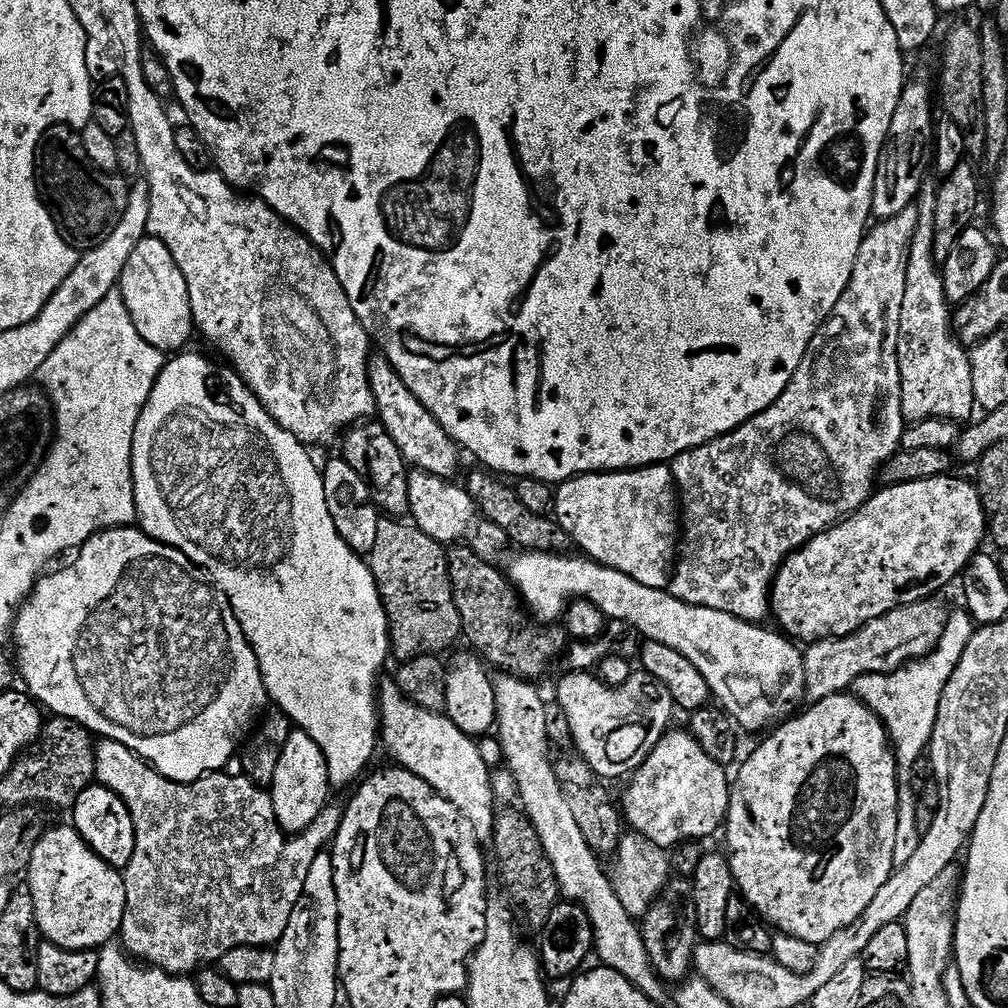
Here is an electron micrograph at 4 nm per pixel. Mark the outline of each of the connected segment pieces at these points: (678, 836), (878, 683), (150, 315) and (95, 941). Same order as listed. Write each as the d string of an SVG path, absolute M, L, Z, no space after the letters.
M669 731L655 741L656 749L644 760L644 765L628 780L626 787L630 790L630 798L622 798L622 812L630 812L632 798L638 800L638 794L642 798L642 804L652 804L654 794L658 794L658 788L670 788L670 800L668 808L662 808L662 834L646 834L645 839L657 845L657 847L672 850L675 844L683 840L700 840L703 836L712 836L716 831L721 831L728 814L728 797L730 795L730 776L727 776L725 765L719 764L714 758L707 756L700 748L698 741L694 740L689 731Z
M949 611L946 616L944 633L935 652L923 660L913 660L896 672L883 672L863 676L853 682L850 692L868 708L884 726L891 747L894 749L894 764L901 773L908 772L920 755L932 743L932 731L938 718L938 706L942 702L942 690L950 682L950 674L958 666L974 631L974 621L967 611Z
M145 236L134 246L118 285L126 310L140 337L165 354L175 353L194 334L192 307L185 276L174 262L170 250L158 238Z
M49 827L37 841L28 860L26 887L34 902L36 923L44 931L43 939L69 951L99 949L117 935L109 922L103 924L80 924L88 920L92 912L108 900L108 895L118 888L117 869L111 868L102 858L92 853L88 843L76 829Z

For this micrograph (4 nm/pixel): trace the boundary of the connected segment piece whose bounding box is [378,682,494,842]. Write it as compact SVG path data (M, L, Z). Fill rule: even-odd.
M381 683L378 688L378 732L384 735L384 744L388 747L388 752L393 756L395 763L413 772L418 778L422 778L428 783L442 798L446 798L456 808L457 812L466 821L467 827L476 824L475 828L480 828L480 835L476 840L488 842L492 839L492 833L488 831L488 821L494 818L493 792L490 785L490 769L484 765L484 760L480 757L480 752L475 748L473 737L467 736L454 722L449 720L447 715L439 711L432 712L429 707L421 707L413 699L405 696L399 691L395 683Z

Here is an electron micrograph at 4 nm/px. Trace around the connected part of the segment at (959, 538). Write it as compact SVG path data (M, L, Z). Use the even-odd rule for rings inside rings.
M943 475L935 476L929 480L899 484L893 488L881 487L858 511L844 517L839 524L833 524L826 531L819 532L803 548L796 549L780 565L770 585L770 612L773 617L776 615L777 622L781 624L779 627L796 642L801 642L800 640L804 640L803 642L840 640L843 636L848 636L849 633L858 631L866 622L870 622L874 618L882 618L882 614L899 608L901 604L916 604L920 600L927 600L930 594L939 593L936 592L939 588L946 587L948 580L944 575L947 574L948 568L954 567L955 564L961 563L960 565L963 565L971 560L973 556L981 551L980 543L986 540L986 517L984 515L984 507L980 502L979 487L975 483L967 484L964 480L948 481L948 479L947 475Z

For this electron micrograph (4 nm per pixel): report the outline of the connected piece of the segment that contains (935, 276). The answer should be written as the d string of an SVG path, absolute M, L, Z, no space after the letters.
M929 194L924 196L918 203L918 211L920 217L918 218L918 226L916 233L912 239L912 245L908 251L908 269L906 270L906 284L904 290L904 297L902 298L902 306L900 307L900 325L898 326L898 338L896 339L896 370L898 373L898 383L900 385L900 406L899 411L904 413L905 421L915 422L918 420L950 420L953 422L961 422L968 415L974 412L973 405L973 386L972 386L972 370L974 367L973 361L968 361L968 356L963 347L954 339L954 328L950 323L950 305L943 292L943 278L941 276L941 269L936 264L932 250L934 242L935 230L935 195Z

